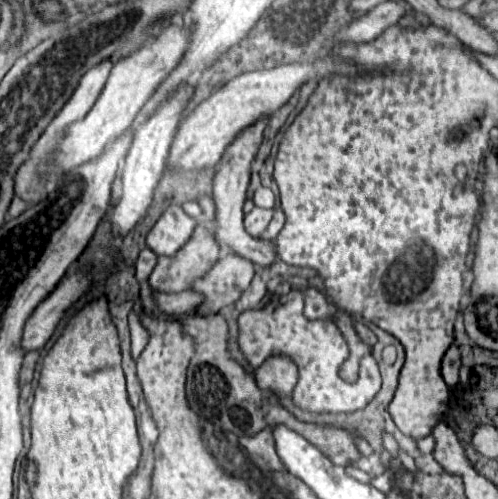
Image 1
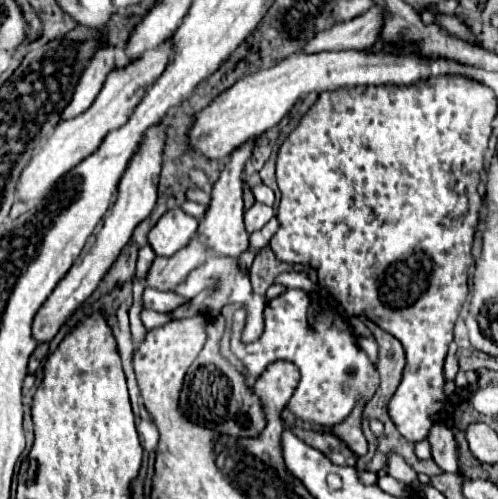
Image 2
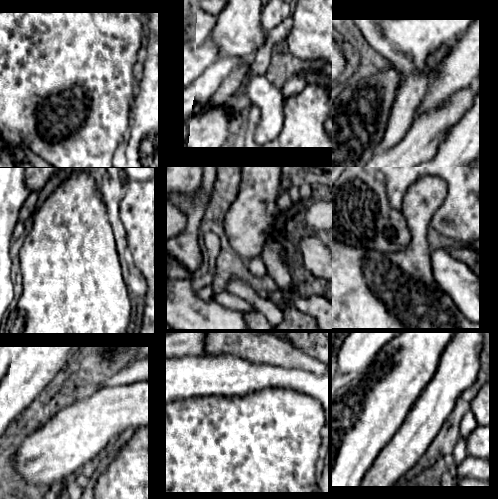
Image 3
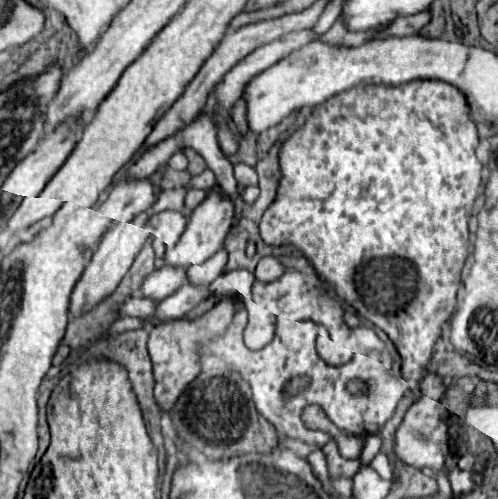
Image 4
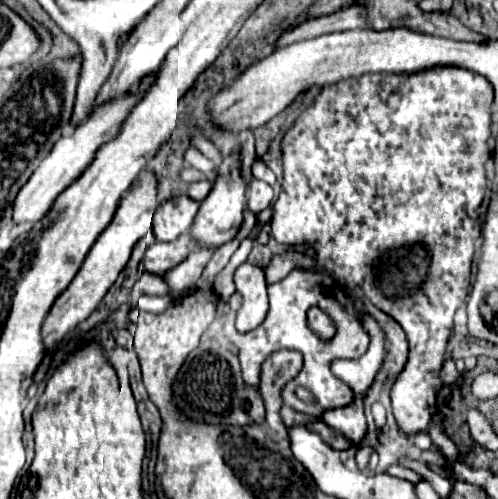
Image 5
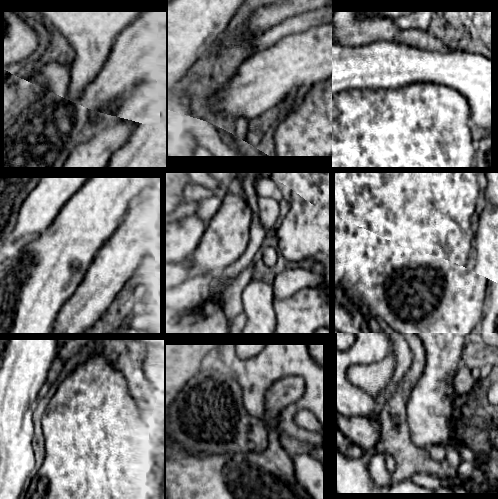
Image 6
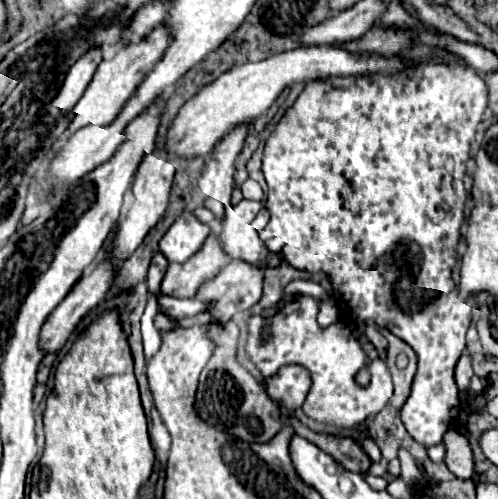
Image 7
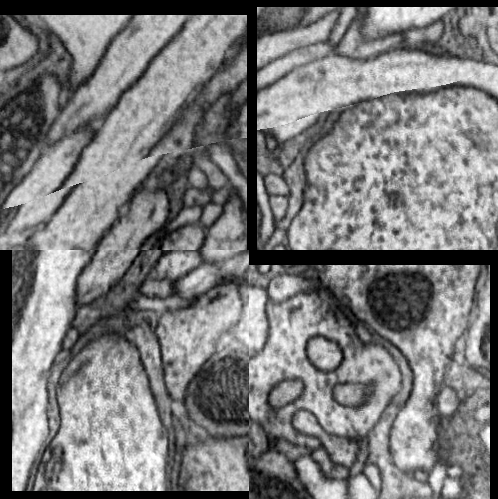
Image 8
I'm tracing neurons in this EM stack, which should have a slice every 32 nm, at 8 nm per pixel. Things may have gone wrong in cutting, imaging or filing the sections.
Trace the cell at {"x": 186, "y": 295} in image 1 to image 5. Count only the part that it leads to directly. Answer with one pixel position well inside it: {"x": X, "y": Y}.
{"x": 146, "y": 284}

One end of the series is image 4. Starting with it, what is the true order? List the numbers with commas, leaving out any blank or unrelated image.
4, 8, 6, 5, 3, 2, 7, 1

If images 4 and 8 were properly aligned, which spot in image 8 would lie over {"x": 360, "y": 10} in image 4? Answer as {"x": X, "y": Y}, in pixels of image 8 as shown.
{"x": 369, "y": 25}

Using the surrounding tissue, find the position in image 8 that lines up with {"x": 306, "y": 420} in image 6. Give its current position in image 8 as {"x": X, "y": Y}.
{"x": 305, "y": 421}

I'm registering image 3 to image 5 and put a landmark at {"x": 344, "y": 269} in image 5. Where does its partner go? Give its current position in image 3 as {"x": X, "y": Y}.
{"x": 3, "y": 114}

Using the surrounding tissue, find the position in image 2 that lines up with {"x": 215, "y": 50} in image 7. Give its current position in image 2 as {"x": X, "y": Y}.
{"x": 227, "y": 56}

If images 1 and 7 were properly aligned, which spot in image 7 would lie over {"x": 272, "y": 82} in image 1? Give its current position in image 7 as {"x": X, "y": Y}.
{"x": 260, "y": 76}

